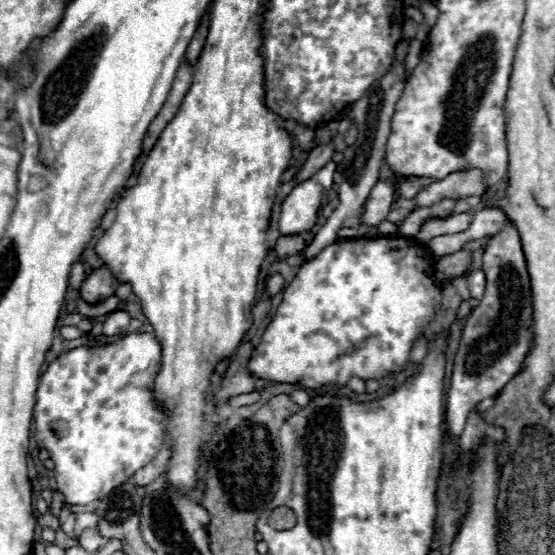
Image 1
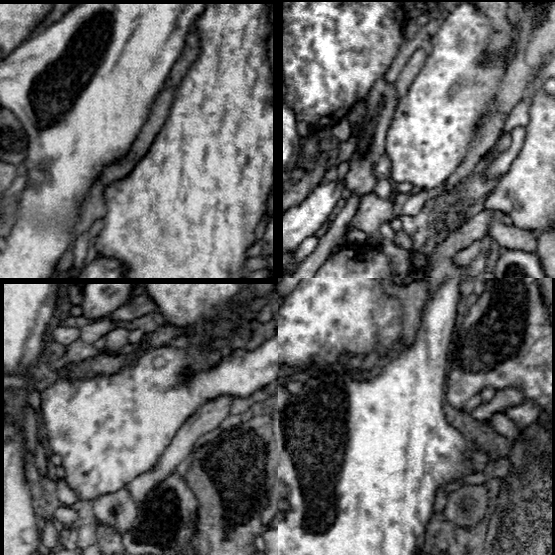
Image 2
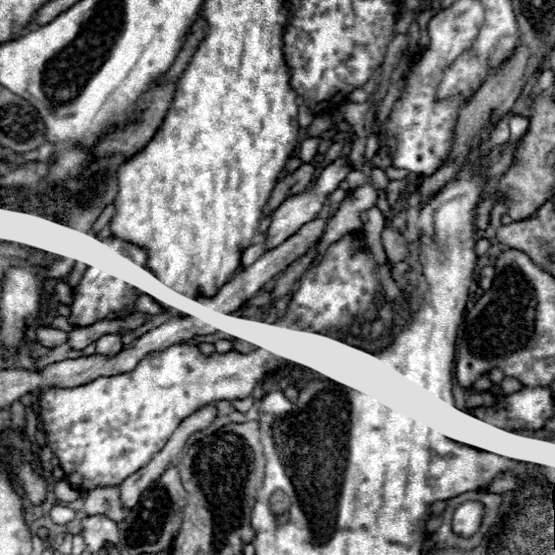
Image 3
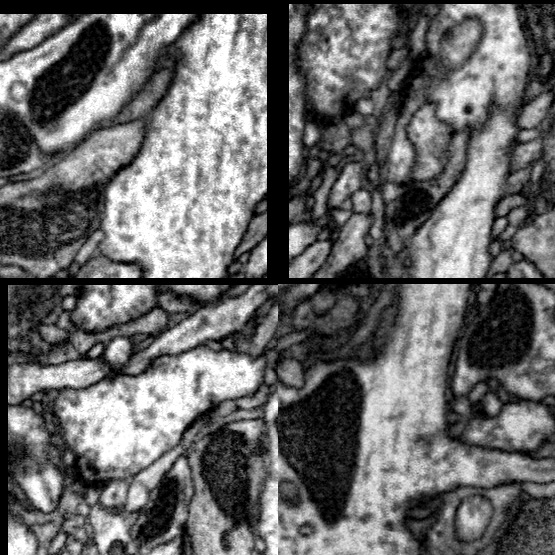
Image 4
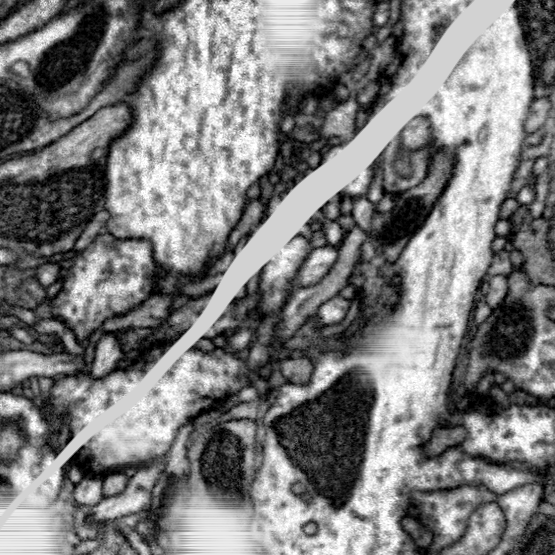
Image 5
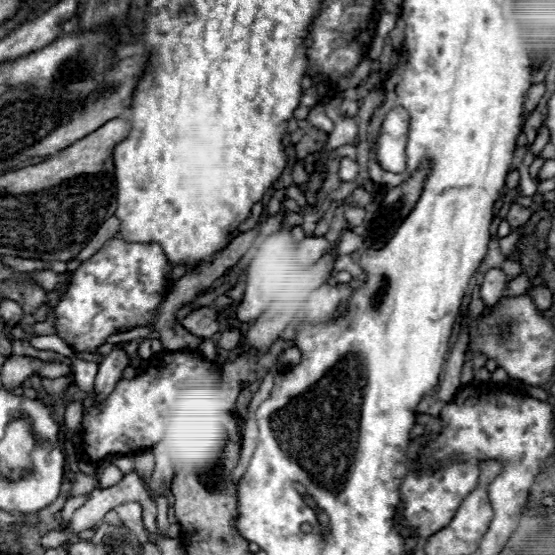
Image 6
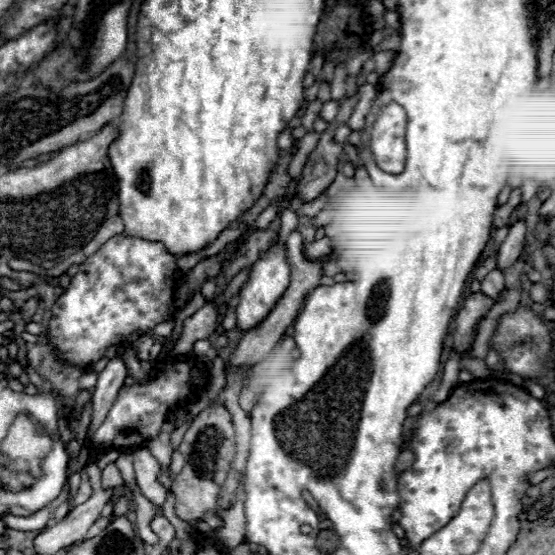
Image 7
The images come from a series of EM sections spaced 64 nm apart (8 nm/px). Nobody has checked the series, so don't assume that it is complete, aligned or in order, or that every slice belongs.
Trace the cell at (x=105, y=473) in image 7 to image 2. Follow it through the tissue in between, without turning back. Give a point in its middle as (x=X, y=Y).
(x=118, y=509)

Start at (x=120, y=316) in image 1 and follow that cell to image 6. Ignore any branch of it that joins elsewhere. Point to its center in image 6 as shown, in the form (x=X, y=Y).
(x=112, y=370)

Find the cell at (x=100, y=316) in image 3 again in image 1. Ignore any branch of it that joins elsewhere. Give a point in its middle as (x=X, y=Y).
(x=101, y=284)

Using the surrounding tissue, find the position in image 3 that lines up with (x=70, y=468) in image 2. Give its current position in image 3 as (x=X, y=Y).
(x=65, y=468)

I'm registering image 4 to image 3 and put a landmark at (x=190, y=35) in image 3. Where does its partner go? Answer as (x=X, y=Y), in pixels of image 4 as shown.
(x=173, y=64)

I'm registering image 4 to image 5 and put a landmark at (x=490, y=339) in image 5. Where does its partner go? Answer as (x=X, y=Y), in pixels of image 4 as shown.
(x=484, y=339)

